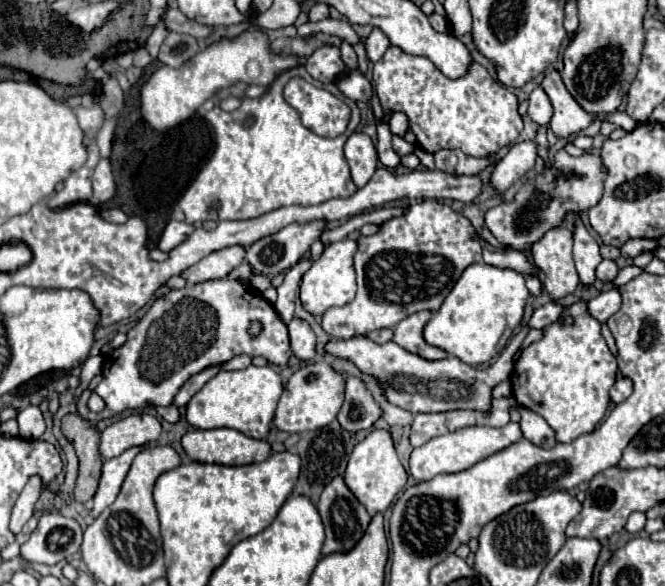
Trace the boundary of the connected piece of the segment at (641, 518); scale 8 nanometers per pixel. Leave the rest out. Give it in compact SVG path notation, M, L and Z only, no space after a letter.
M633 512L633 514L629 516L625 528L635 534L635 532L641 532L641 530L645 528L645 522L647 522L647 516L645 516L643 512Z

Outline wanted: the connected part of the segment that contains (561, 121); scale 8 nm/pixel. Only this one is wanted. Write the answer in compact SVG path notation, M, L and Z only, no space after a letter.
M549 68L545 72L541 88L545 90L545 94L549 96L549 100L553 104L553 118L551 118L549 126L555 132L555 136L571 138L573 134L587 128L591 124L591 120L595 118L593 114L585 112L573 100L573 96L567 92L567 88L561 80L561 74L555 68Z

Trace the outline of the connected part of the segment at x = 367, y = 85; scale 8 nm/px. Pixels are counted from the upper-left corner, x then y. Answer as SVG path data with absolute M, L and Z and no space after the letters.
M351 72L351 74L341 76L337 80L337 86L347 98L355 102L369 102L373 96L373 86L361 72Z

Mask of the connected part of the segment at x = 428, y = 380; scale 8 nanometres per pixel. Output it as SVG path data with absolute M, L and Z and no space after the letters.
M527 326L521 328L519 334L515 334L507 348L501 352L497 362L493 362L487 370L475 370L469 364L463 364L461 360L449 356L443 360L425 360L413 352L407 352L395 342L377 344L369 340L367 336L355 336L349 340L329 340L325 344L325 354L351 360L363 374L375 376L377 382L383 388L385 398L411 412L447 412L447 410L459 410L459 408L489 408L491 404L491 388L499 382L503 382L509 376L509 370L513 370L513 354L521 346Z

